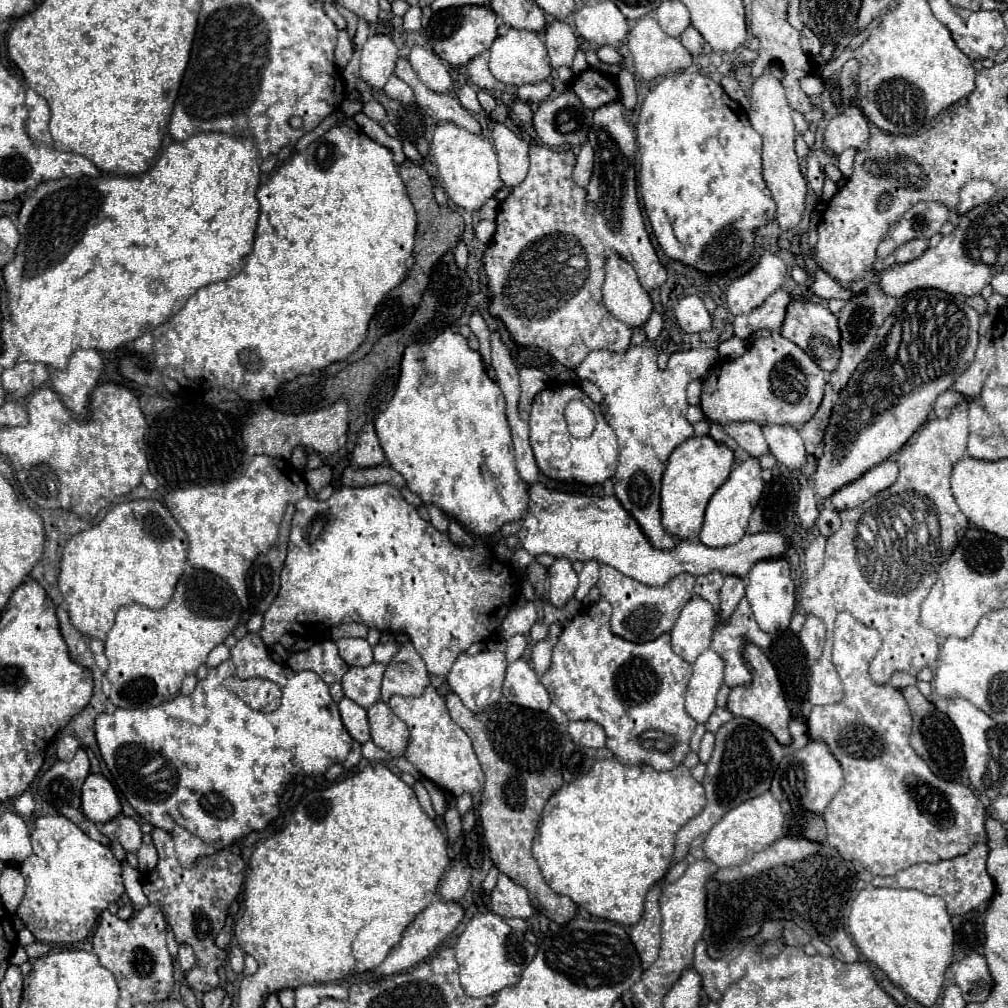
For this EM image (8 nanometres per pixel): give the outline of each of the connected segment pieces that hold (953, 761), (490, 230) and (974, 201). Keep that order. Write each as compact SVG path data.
M915 685L901 689L903 697L909 703L911 715L913 715L913 733L911 733L911 747L925 759L925 763L931 767L931 771L945 781L955 781L961 771L963 771L963 747L961 747L961 737L955 729L955 725L939 713L939 709L927 701Z
M484 220L477 224L477 227L475 228L475 236L480 242L488 244L491 241L495 230L496 224L494 221Z
M975 179L971 183L967 183L961 191L961 201L957 205L957 211L959 213L967 213L971 207L975 205L981 205L985 203L987 199L991 199L995 195L995 185L991 181L981 181L981 179Z

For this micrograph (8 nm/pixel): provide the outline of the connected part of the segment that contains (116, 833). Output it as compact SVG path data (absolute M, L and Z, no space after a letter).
M117 815L115 819L103 823L101 831L103 831L111 841L113 841L113 839L119 841L119 843L125 847L125 851L133 851L133 853L135 853L135 851L141 847L141 837L143 837L141 827L139 827L139 823L137 823L135 819L127 817L127 815Z

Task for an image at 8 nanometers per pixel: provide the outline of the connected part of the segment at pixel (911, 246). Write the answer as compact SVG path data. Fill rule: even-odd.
M913 239L913 241L903 243L895 251L895 259L897 259L897 263L907 263L907 261L917 259L925 249L927 249L927 241L925 239Z

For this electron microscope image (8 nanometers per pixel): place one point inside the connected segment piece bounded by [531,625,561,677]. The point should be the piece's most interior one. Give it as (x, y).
(541, 655)

